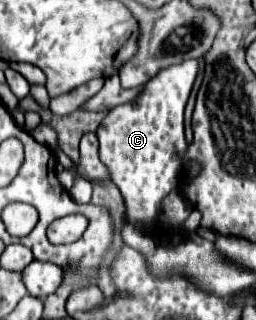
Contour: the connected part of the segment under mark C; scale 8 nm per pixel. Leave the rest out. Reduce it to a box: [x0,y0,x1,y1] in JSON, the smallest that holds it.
[96,59,198,227]

